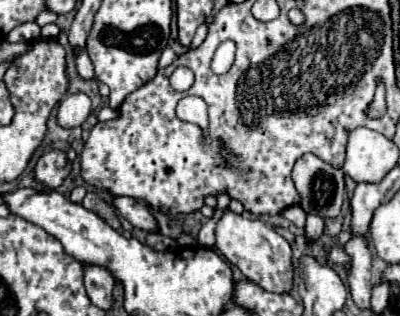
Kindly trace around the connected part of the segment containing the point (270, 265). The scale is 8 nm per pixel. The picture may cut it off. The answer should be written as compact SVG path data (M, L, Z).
M228 210L216 224L216 248L230 264L238 266L244 276L260 284L264 290L278 294L286 294L292 290L292 250L290 244L270 224L262 220L246 220Z

